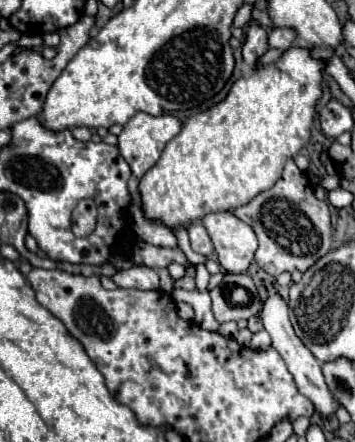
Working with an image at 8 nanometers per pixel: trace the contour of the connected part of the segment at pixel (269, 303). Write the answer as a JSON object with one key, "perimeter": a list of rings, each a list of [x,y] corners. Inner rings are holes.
{"perimeter":[[[263,283],[269,291],[269,297],[265,299],[263,303],[263,309],[261,309],[261,321],[265,325],[265,331],[271,335],[273,339],[273,347],[279,351],[279,355],[283,357],[283,361],[287,363],[287,369],[289,373],[295,377],[295,383],[297,383],[297,389],[301,391],[301,395],[305,395],[307,399],[311,399],[311,403],[315,405],[315,411],[323,417],[329,417],[335,413],[335,409],[339,407],[339,403],[333,403],[333,395],[329,395],[329,387],[325,387],[325,379],[321,375],[321,363],[315,359],[315,355],[301,343],[301,339],[295,335],[293,331],[293,325],[289,321],[289,307],[287,303],[283,301],[283,297],[277,293],[277,289],[269,283]]]}

